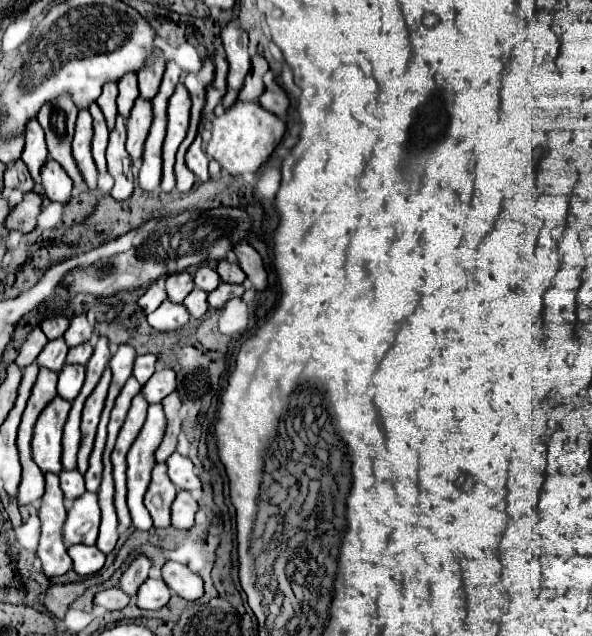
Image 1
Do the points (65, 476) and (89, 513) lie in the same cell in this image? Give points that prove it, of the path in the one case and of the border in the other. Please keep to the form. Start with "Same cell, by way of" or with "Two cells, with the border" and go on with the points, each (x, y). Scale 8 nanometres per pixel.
Two cells, with the border (70, 503), (73, 503), (76, 499), (78, 499), (78, 497), (81, 497), (87, 490)

